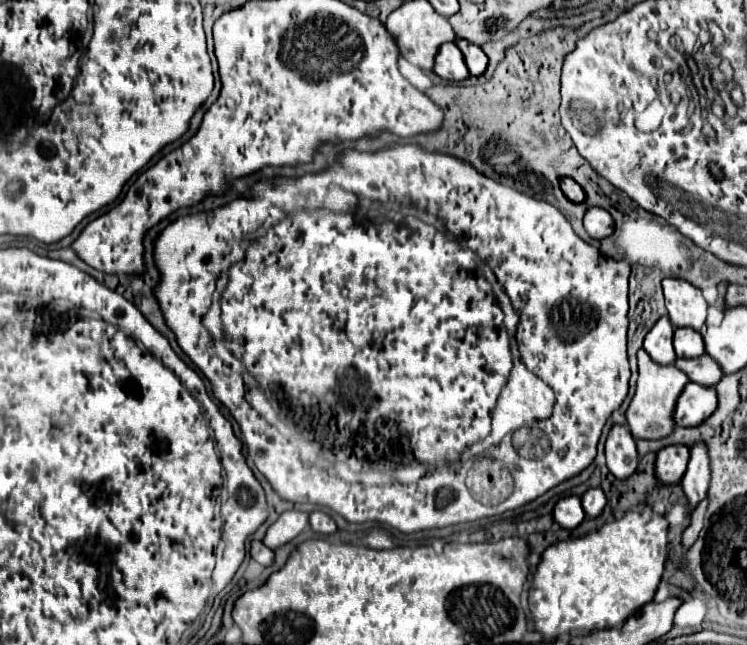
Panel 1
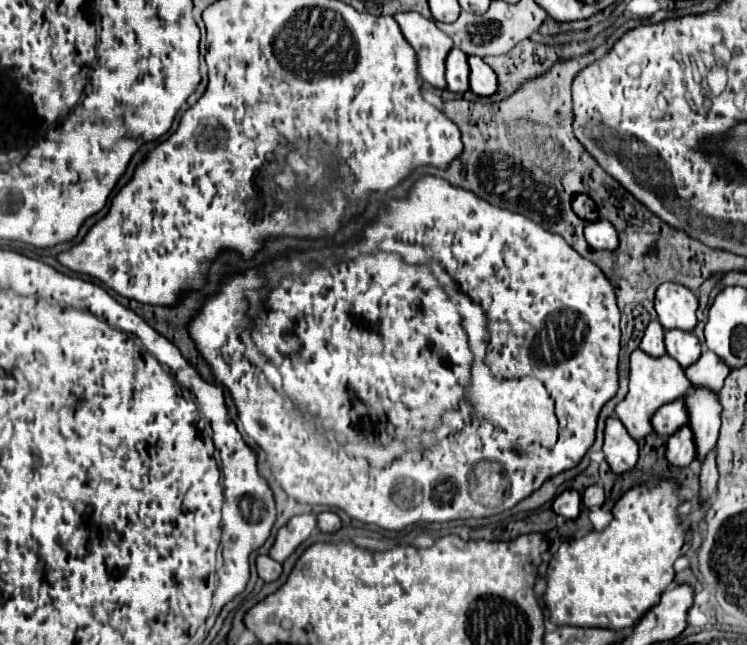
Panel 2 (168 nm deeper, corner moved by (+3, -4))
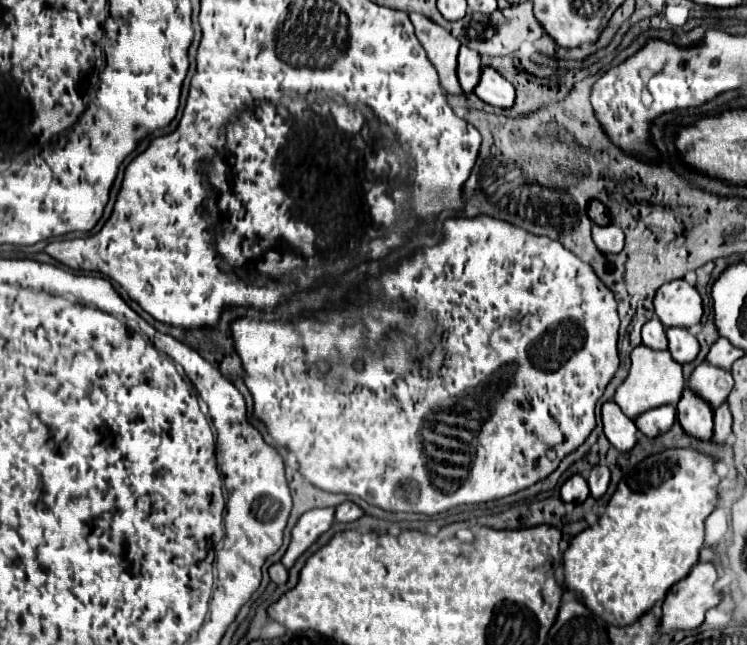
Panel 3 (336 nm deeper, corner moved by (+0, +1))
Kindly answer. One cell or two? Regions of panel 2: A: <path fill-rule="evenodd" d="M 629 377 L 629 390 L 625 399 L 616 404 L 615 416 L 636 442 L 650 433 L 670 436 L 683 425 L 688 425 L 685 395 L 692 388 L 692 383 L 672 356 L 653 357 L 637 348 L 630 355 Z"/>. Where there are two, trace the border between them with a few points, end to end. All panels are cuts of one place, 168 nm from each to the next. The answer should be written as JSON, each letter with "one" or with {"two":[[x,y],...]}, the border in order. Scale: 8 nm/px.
{"A":{"two":[[684,396],[679,396],[664,404],[653,415],[651,422],[655,432]]}}

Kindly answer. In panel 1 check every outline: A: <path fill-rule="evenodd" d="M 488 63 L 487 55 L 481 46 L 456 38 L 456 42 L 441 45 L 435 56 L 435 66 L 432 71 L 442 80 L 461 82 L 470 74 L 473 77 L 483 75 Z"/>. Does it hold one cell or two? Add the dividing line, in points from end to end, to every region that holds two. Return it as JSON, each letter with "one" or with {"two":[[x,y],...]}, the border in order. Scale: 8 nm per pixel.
{"A":{"two":[[456,41],[463,54],[466,68],[470,73]]}}

